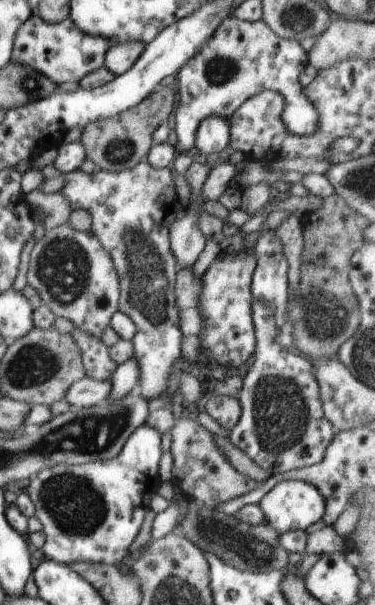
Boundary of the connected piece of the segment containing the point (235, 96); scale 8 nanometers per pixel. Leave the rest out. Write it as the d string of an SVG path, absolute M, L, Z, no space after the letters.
M225 18L206 44L176 74L180 96L174 114L176 154L190 155L195 150L196 131L202 119L216 115L230 120L242 103L263 90L279 92L288 104L298 104L304 116L302 110L310 110L310 104L302 90L299 72L308 62L307 52L297 40L280 38L264 21Z

